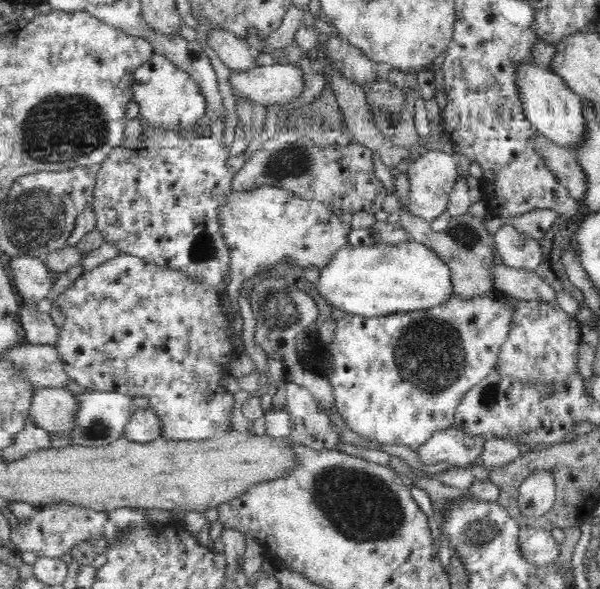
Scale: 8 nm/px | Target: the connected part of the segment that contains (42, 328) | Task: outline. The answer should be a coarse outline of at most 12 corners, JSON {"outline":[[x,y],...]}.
{"outline":[[23,303],[27,342],[54,346],[62,331],[49,312]]}

